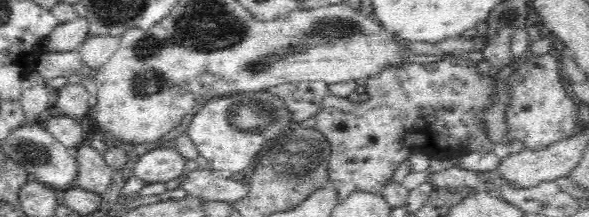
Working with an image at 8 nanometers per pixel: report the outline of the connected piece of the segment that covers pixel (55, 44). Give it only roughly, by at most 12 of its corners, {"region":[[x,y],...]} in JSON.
{"region":[[87,16],[59,23],[50,53],[72,52],[89,38]]}

